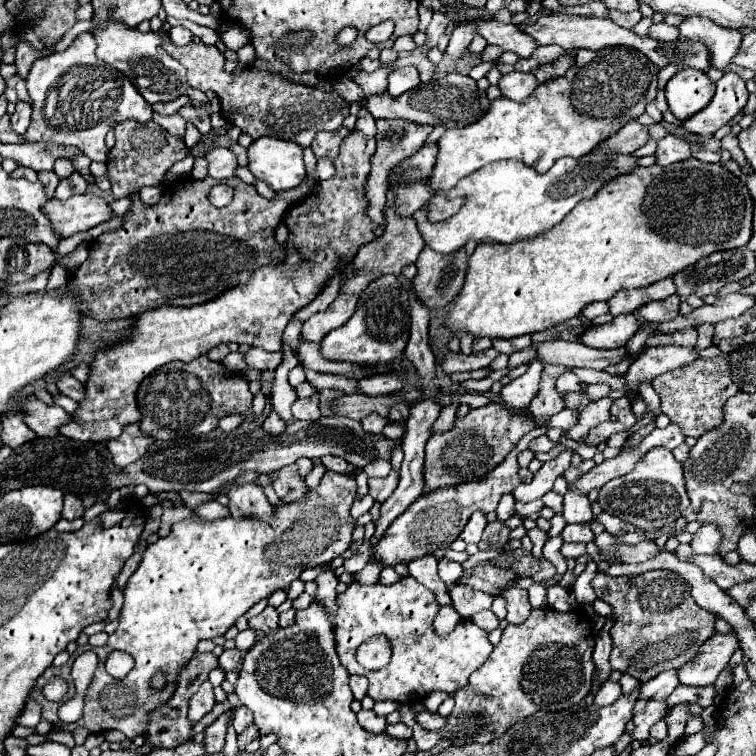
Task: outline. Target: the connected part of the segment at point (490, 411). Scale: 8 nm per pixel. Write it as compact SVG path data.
M489 404L483 408L469 410L467 416L457 418L451 430L437 432L427 442L427 456L425 456L425 468L423 468L423 494L457 486L465 482L475 482L485 478L495 466L499 466L505 456L517 446L523 434L531 432L535 428L535 420L531 420L531 412L513 412L503 404Z

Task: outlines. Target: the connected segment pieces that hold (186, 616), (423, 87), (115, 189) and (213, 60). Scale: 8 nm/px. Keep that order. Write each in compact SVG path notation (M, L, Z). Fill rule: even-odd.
M325 472L319 486L309 490L303 500L275 510L275 520L259 522L221 518L209 522L195 516L173 524L169 536L147 546L139 568L123 588L125 600L119 612L119 628L109 636L105 648L93 648L99 656L99 666L85 692L81 720L75 724L63 724L57 718L61 702L47 702L41 688L53 674L57 674L69 682L65 700L71 700L75 696L71 664L77 654L91 650L89 644L79 646L65 666L49 666L37 678L29 698L41 706L41 718L59 730L83 726L93 734L119 730L127 738L141 736L147 730L147 712L171 696L179 668L195 656L199 640L223 636L253 604L269 598L279 588L289 588L305 568L331 562L349 548L353 542L351 532L355 522L349 510L355 500L355 490L357 486L353 478ZM113 650L123 650L135 660L133 670L123 680L115 680L105 672L103 662ZM157 672L163 672L165 678L161 690L151 686Z
M447 74L443 78L435 78L427 84L419 84L417 88L405 92L399 98L391 98L385 94L377 96L367 96L365 98L365 108L375 116L375 118L385 118L385 120L409 120L419 126L445 126L445 128L463 128L469 124L475 124L481 120L481 116L489 110L489 98L483 90L477 88L477 82L471 76L463 74Z
M123 120L115 126L115 134L117 142L107 156L107 178L111 182L111 192L115 198L125 198L143 186L159 186L163 174L177 160L183 160L189 154L183 140L171 136L169 132L163 132L163 128L159 128L155 122L141 124L135 120Z
M165 38L167 52L187 68L187 78L193 88L203 92L213 90L221 100L223 118L239 126L253 140L261 136L273 136L281 140L295 140L299 146L309 146L319 130L337 130L347 114L347 108L341 108L341 96L337 92L323 92L317 88L301 86L287 82L279 74L269 74L257 68L245 68L241 74L227 74L223 70L223 54L215 45L187 44L173 46Z

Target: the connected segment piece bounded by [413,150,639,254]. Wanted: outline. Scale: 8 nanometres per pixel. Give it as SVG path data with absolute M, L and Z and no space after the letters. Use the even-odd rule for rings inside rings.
M593 150L587 156L581 156L579 160L557 160L553 168L545 174L535 174L533 168L515 162L493 162L479 172L473 172L471 176L463 178L457 186L453 196L463 196L467 204L451 216L445 222L431 224L423 220L423 208L413 214L417 220L419 232L425 238L425 244L431 246L435 252L451 254L465 246L465 242L475 240L481 242L499 242L499 244L511 244L525 238L535 238L543 230L553 228L559 224L577 202L585 198L593 198L599 188L639 166L639 160L633 154L621 154L621 152L607 152L607 150Z

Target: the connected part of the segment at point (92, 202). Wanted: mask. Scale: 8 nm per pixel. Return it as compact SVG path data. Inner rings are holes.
M95 194L71 196L65 202L51 198L47 202L47 208L43 208L43 212L51 216L51 224L55 224L55 230L63 238L69 238L77 232L91 230L97 224L109 222L115 216L111 206Z

